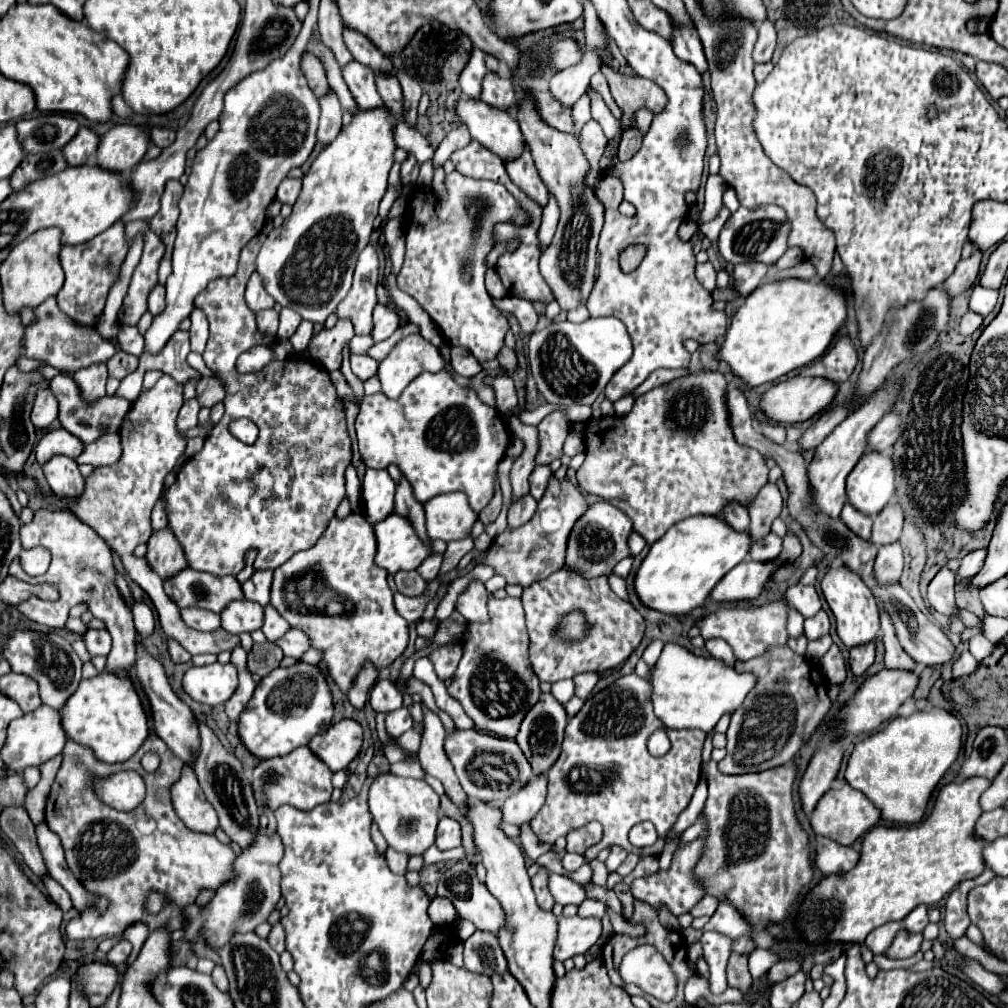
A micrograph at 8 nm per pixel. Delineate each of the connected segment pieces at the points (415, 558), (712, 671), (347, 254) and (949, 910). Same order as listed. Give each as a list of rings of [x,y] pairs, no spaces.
[[[391,513],[387,519],[375,525],[377,535],[377,557],[375,563],[389,573],[397,571],[411,571],[417,569],[427,555],[441,555],[445,553],[445,541],[421,541],[415,535],[415,527],[403,519],[403,515]]]
[[[667,643],[651,675],[655,715],[669,729],[713,731],[717,721],[743,705],[743,699],[755,687],[755,675],[737,673],[713,657],[697,657],[677,643]]]
[[[389,109],[359,111],[353,115],[353,121],[343,127],[335,141],[331,141],[311,163],[311,169],[303,177],[303,189],[293,205],[293,213],[281,227],[269,233],[257,255],[257,273],[263,279],[265,291],[275,299],[275,303],[297,311],[311,323],[325,323],[325,319],[335,313],[351,287],[357,257],[369,243],[379,203],[387,191],[387,175],[395,151],[393,123],[387,121],[387,115]]]
[[[985,869],[979,877],[959,883],[959,887],[947,897],[944,923],[945,929],[952,941],[964,936],[965,930],[967,930],[967,927],[971,924],[969,915],[967,915],[967,893],[969,893],[973,887],[991,881],[993,877],[995,877],[995,873]]]

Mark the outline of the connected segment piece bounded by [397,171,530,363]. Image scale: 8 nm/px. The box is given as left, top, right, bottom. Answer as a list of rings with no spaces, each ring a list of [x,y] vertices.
[[[457,171],[447,175],[447,201],[439,201],[431,191],[415,191],[411,195],[407,207],[407,225],[405,225],[405,239],[407,239],[407,253],[403,269],[397,277],[397,287],[409,293],[431,317],[433,323],[439,325],[441,333],[445,335],[449,345],[459,345],[469,349],[481,363],[497,359],[499,351],[503,349],[503,339],[509,331],[507,319],[497,311],[491,303],[491,297],[485,289],[485,257],[491,251],[491,231],[495,223],[511,221],[518,226],[530,223],[529,215],[517,205],[517,199],[499,183],[495,181],[477,181],[465,177]]]

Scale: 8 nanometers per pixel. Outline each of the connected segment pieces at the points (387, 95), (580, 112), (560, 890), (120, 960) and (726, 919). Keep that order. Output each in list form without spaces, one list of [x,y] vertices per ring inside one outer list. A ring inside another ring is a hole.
[[[375,75],[377,81],[377,91],[383,99],[383,103],[397,113],[399,117],[403,117],[403,95],[401,95],[401,87],[395,75]]]
[[[583,95],[583,97],[573,105],[571,115],[573,115],[575,135],[578,137],[583,125],[591,119],[591,113],[589,113],[589,99],[587,99],[587,95]]]
[[[549,873],[549,891],[555,903],[561,905],[569,905],[569,903],[579,905],[585,899],[585,891],[579,883],[571,881],[569,877],[561,877],[557,873]]]
[[[119,941],[119,943],[113,945],[113,949],[107,953],[107,963],[111,963],[113,967],[119,967],[119,969],[121,969],[129,953],[131,953],[131,943]]]
[[[721,903],[715,911],[715,915],[707,921],[703,931],[717,931],[721,935],[727,935],[731,939],[737,939],[737,935],[747,933],[747,925],[743,923],[743,917],[729,905]]]

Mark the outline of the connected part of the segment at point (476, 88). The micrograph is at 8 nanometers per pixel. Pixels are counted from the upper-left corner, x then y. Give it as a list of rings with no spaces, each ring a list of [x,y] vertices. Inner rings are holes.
[[[473,47],[471,55],[469,55],[469,61],[467,61],[467,67],[463,67],[463,71],[459,75],[459,85],[461,85],[461,89],[463,89],[463,93],[467,97],[479,97],[481,81],[483,81],[485,73],[487,73],[483,55],[485,55],[483,51]]]

